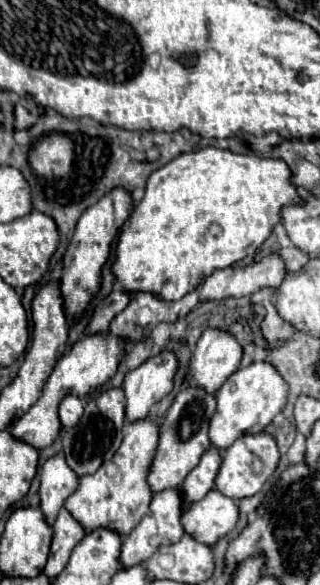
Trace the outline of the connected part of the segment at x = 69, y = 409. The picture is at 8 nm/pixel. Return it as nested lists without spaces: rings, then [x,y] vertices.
[[[67,395],[67,397],[61,401],[61,405],[59,405],[59,419],[61,419],[63,427],[65,427],[65,429],[75,427],[75,425],[79,423],[81,415],[83,415],[83,405],[81,405],[81,401],[79,401],[77,397],[73,397],[73,395]]]

